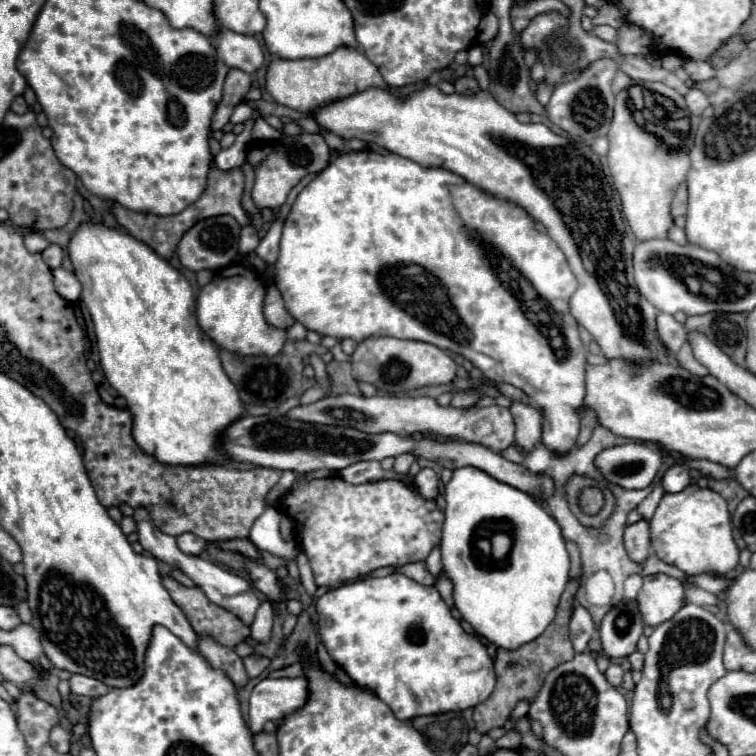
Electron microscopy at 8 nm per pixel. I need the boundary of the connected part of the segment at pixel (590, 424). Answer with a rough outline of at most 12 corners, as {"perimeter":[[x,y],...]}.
{"perimeter":[[589,409],[581,419],[577,445],[585,445],[597,427],[597,415]]}

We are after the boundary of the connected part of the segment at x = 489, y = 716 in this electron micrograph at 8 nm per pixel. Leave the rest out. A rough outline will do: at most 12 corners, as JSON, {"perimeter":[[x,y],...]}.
{"perimeter":[[579,579],[533,643],[497,649],[497,685],[473,713],[475,731],[503,727],[553,667],[573,659],[567,623]]}

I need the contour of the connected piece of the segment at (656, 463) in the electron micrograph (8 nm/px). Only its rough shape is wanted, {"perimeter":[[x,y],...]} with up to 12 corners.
{"perimeter":[[651,443],[605,449],[595,463],[613,485],[643,489],[661,467]]}

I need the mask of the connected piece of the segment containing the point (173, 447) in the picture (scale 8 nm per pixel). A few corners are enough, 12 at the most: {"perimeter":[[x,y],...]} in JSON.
{"perimeter":[[125,231],[69,243],[133,439],[229,465],[245,415],[191,285]]}

